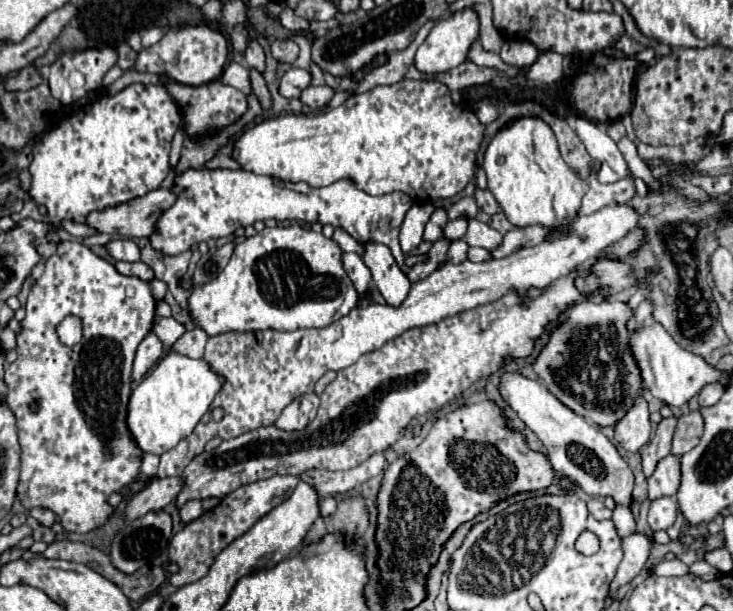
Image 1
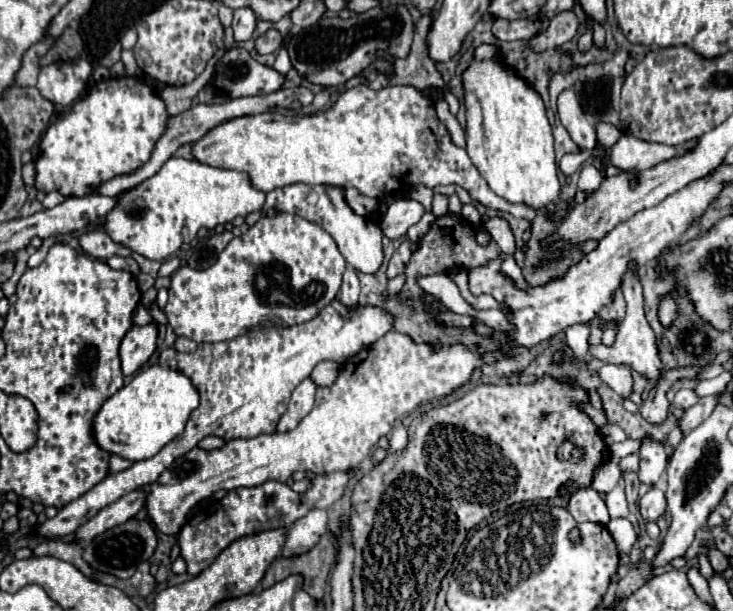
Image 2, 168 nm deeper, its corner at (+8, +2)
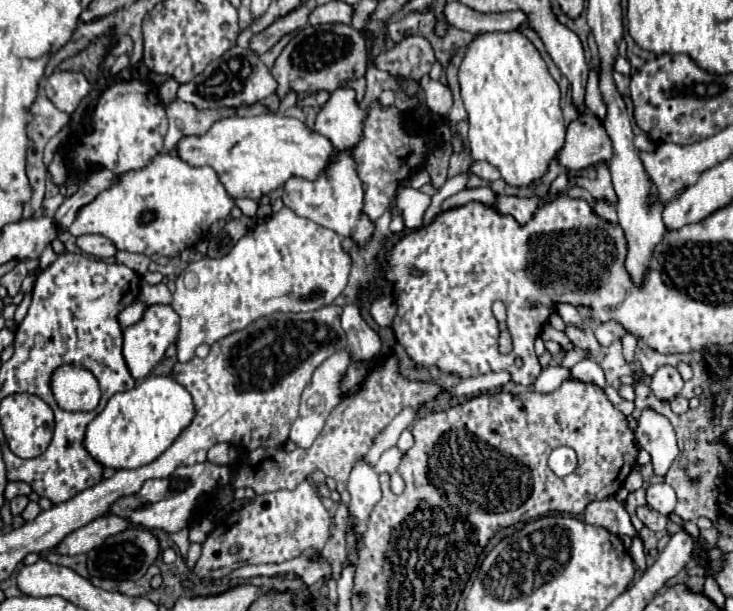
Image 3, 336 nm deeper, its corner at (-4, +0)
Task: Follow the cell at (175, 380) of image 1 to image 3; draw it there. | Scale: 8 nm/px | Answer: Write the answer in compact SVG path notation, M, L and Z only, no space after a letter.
M148 376L140 384L136 384L132 390L114 394L108 400L106 408L88 424L84 446L104 466L110 466L116 470L138 468L154 462L164 450L168 450L168 446L172 446L172 442L190 426L194 416L196 416L196 406L194 406L192 394L182 384L178 384L172 376Z

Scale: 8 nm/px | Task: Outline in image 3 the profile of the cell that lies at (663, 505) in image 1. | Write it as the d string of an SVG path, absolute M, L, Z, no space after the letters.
M662 482L662 484L654 484L646 490L646 500L648 500L648 506L654 508L656 512L668 516L674 512L674 506L676 506L676 492L670 484Z

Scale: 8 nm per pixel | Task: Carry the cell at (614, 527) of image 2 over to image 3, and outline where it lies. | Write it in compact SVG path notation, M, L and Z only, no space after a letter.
M632 536L632 546L630 546L630 556L634 560L634 564L644 570L646 568L646 550L644 550L644 542L640 536Z

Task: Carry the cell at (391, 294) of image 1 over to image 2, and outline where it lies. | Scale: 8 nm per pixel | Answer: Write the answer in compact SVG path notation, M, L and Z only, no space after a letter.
M290 184L284 188L276 188L266 194L264 208L274 208L278 212L288 212L302 216L308 222L320 224L338 244L348 266L360 272L376 272L382 264L382 230L376 224L368 224L362 216L356 216L352 208L348 208L344 200L342 186L308 186L308 184Z

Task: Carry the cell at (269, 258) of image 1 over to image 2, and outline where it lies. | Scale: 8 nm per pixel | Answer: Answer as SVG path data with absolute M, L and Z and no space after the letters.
M282 214L264 216L248 232L236 236L218 256L218 260L206 270L194 270L182 266L172 274L168 288L168 302L164 314L176 336L190 338L194 342L222 342L246 334L254 326L292 326L312 320L326 304L336 298L340 290L346 261L332 236L300 216Z

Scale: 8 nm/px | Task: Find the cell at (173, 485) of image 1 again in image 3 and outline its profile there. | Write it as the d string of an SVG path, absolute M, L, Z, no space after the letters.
M116 514L100 516L100 518L92 520L88 526L82 526L80 530L74 530L72 534L68 534L56 546L56 552L58 554L70 554L70 556L90 552L92 548L100 546L108 536L124 532L128 526L130 526L128 518L120 518Z

